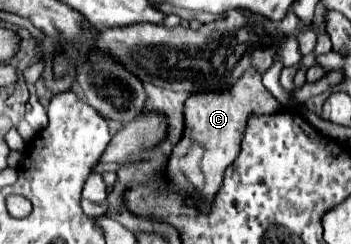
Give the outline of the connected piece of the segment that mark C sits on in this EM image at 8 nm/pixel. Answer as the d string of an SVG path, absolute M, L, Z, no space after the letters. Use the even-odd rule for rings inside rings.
M254 67L244 71L244 75L232 87L222 89L220 93L216 91L190 93L190 97L184 101L184 133L182 139L174 145L172 157L168 161L168 175L174 187L184 193L212 201L214 193L222 185L226 165L230 165L240 151L240 141L244 137L248 115L250 113L272 115L276 113L276 109L280 109L280 103L262 85L262 75Z

